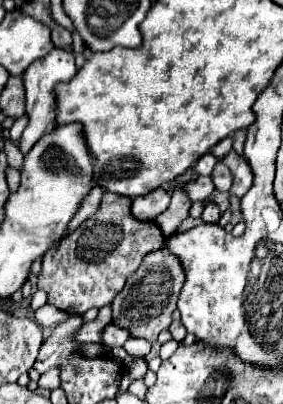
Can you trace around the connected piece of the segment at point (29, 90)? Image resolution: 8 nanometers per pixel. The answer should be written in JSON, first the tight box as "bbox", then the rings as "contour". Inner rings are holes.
{"bbox":[18,49,76,155],"contour":[[[62,49],[50,51],[50,55],[46,55],[44,59],[34,61],[22,73],[22,81],[24,81],[24,89],[26,89],[26,115],[28,115],[28,125],[26,125],[26,129],[24,129],[24,133],[18,141],[23,155],[30,151],[30,147],[42,137],[42,133],[48,131],[48,127],[56,119],[56,95],[54,95],[56,85],[58,83],[68,83],[74,75],[76,75],[74,53],[72,51],[62,51]]]}

